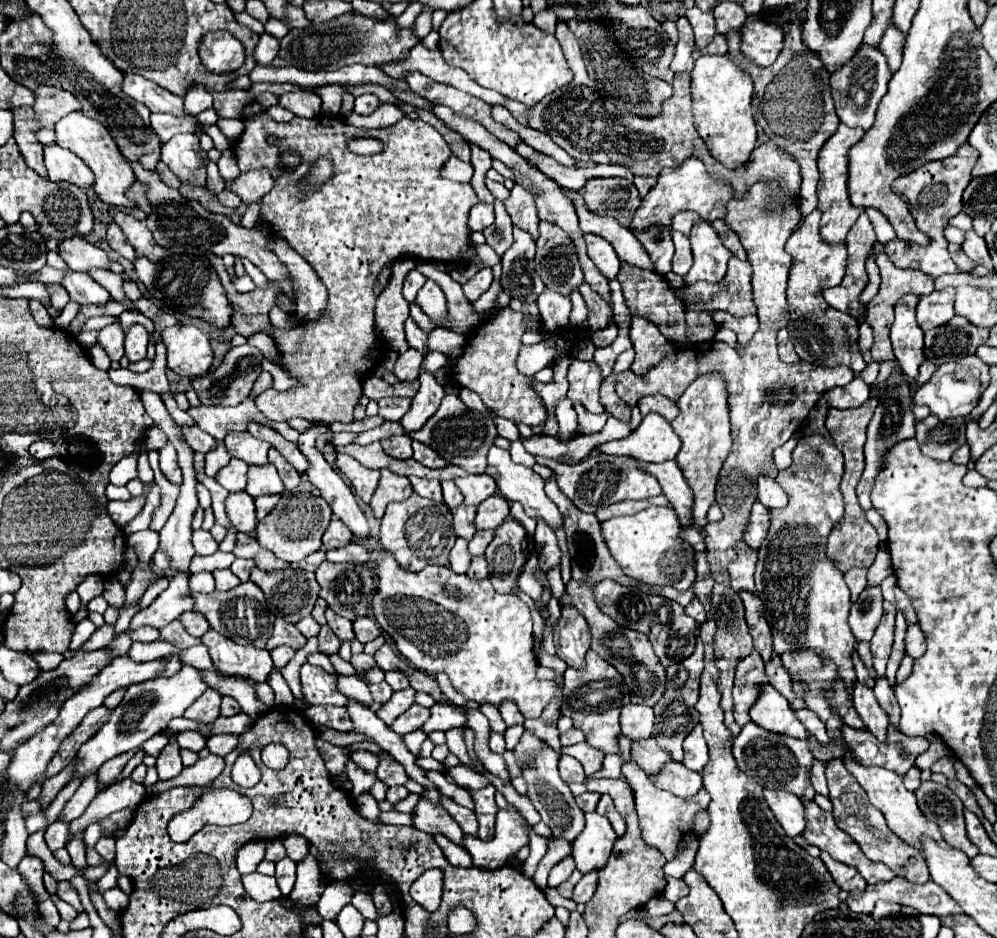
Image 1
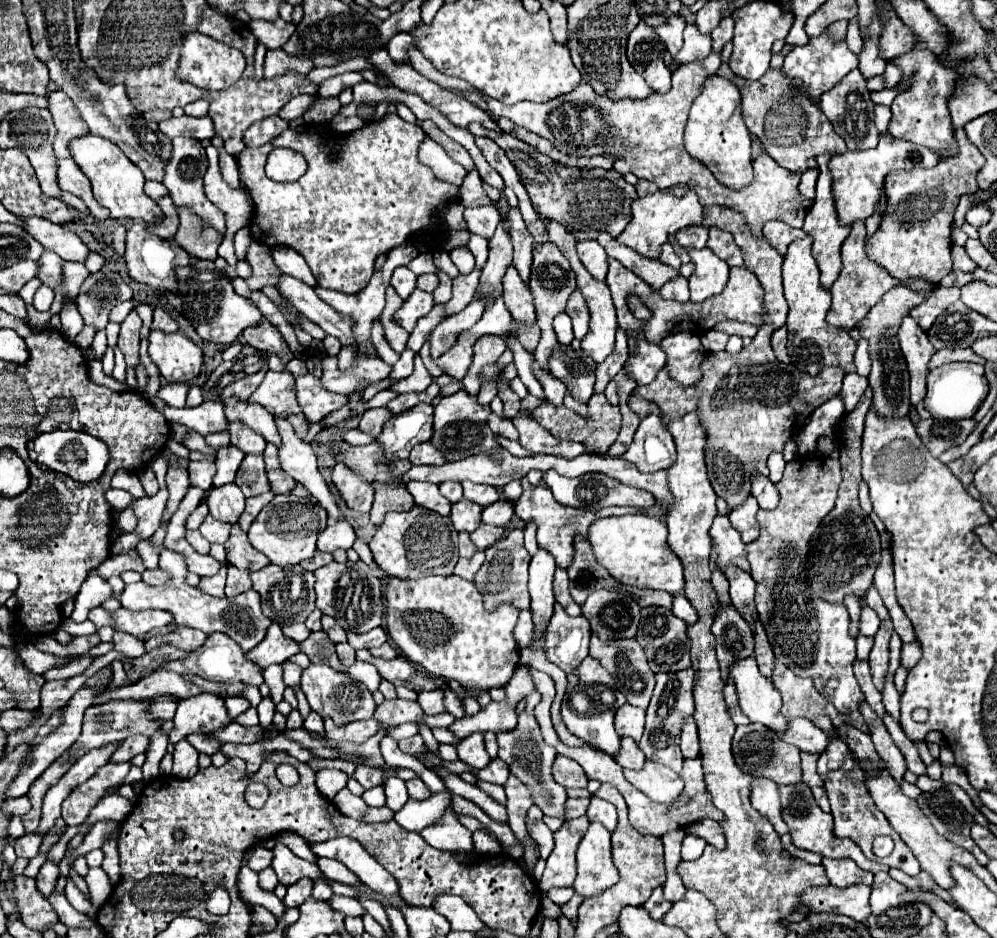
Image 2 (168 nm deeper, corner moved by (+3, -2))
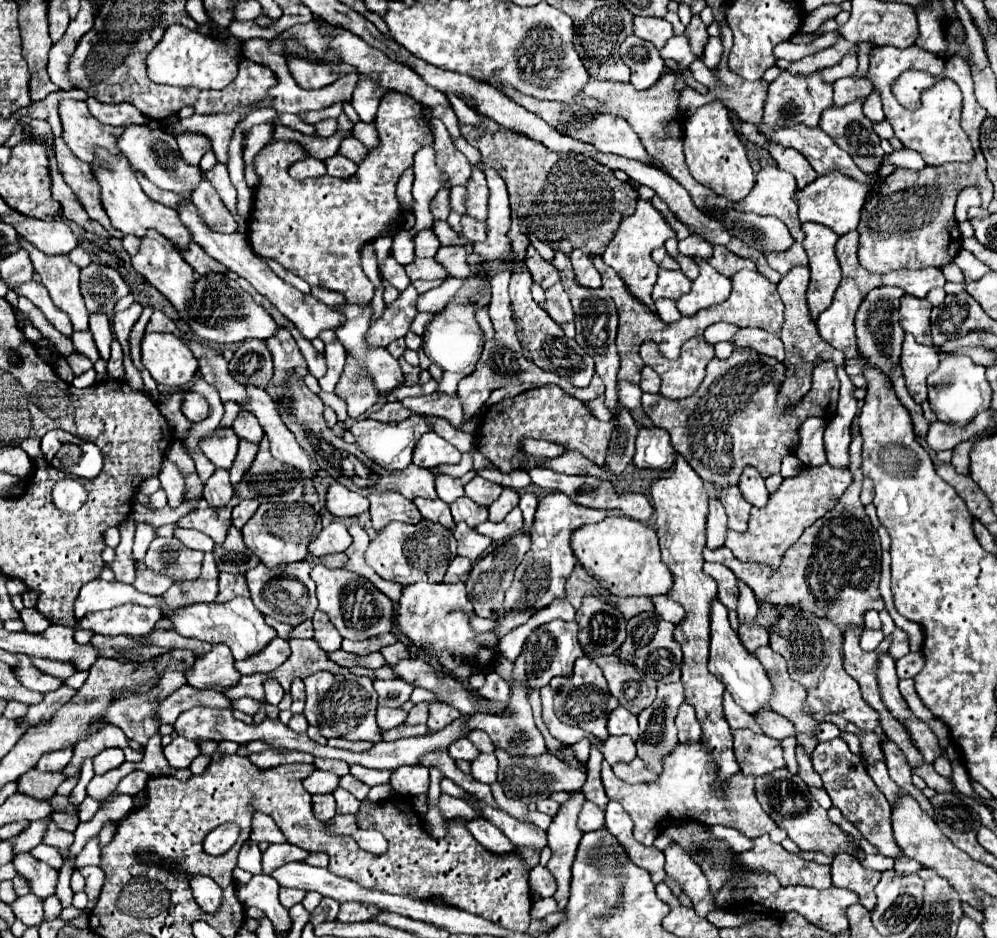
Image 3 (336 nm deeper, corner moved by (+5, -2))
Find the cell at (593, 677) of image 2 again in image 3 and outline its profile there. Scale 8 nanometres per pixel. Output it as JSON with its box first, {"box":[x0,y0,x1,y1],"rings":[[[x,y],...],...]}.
{"box":[549,656,619,740],"rings":[[[587,656],[577,658],[575,668],[573,668],[573,676],[553,678],[549,686],[555,692],[555,714],[561,722],[565,722],[569,726],[583,728],[585,732],[589,732],[601,740],[605,740],[605,736],[609,736],[607,718],[619,706],[619,702],[617,702],[617,698],[611,696],[607,682],[601,674],[601,668],[593,660],[589,660]]]}

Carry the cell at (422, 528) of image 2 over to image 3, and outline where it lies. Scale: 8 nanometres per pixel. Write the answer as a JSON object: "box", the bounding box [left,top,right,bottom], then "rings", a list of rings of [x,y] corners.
{"box":[365,520,457,586],"rings":[[[423,520],[419,524],[403,524],[403,522],[391,522],[387,528],[383,528],[375,540],[371,540],[365,560],[367,564],[385,580],[399,582],[403,586],[415,584],[415,582],[441,582],[445,576],[445,570],[449,562],[457,556],[457,544],[453,538],[453,532],[443,528],[441,524],[433,524],[429,520]]]}

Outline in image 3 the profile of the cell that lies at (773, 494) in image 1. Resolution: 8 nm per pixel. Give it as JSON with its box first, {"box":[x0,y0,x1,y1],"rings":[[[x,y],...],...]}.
{"box":[739,466,769,506],"rings":[[[749,466],[743,470],[741,480],[739,480],[739,490],[743,494],[743,498],[753,504],[753,506],[765,506],[769,500],[769,492],[765,488],[765,480],[761,478],[761,474],[757,472],[757,468]]]}

